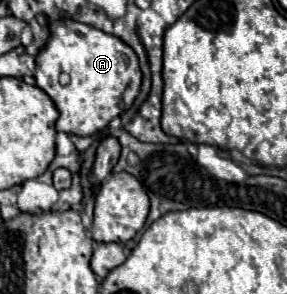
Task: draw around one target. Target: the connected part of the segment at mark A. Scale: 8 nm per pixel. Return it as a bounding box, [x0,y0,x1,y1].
[34,19,142,137]

